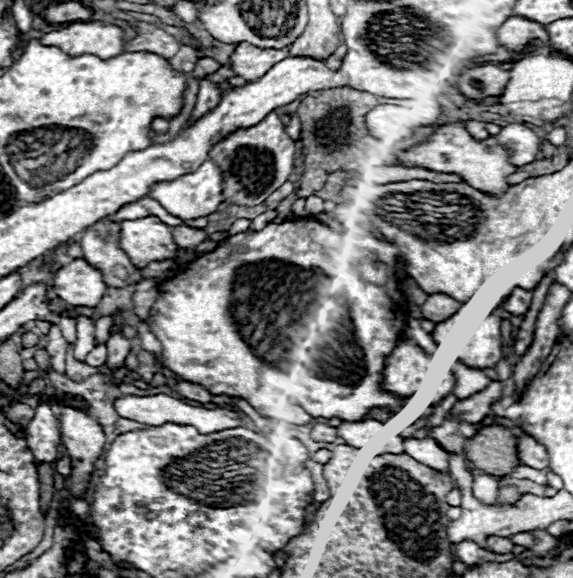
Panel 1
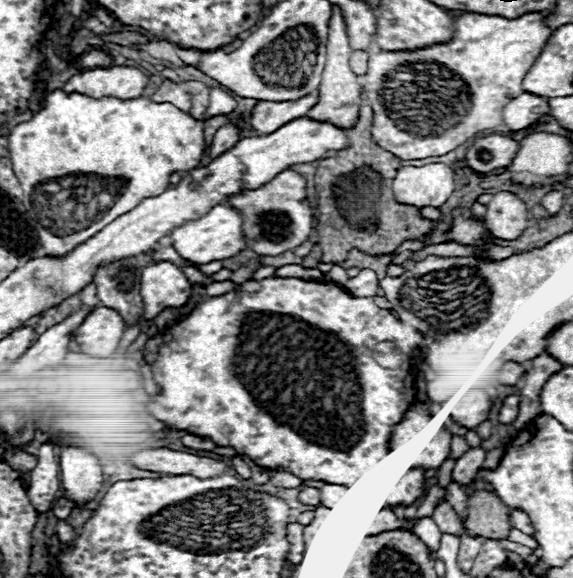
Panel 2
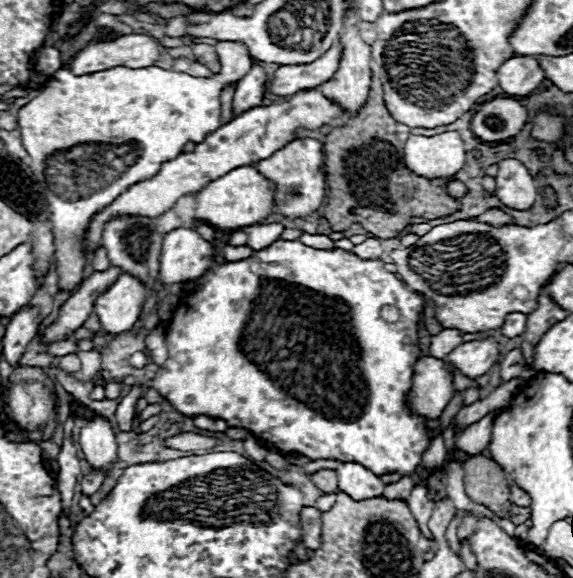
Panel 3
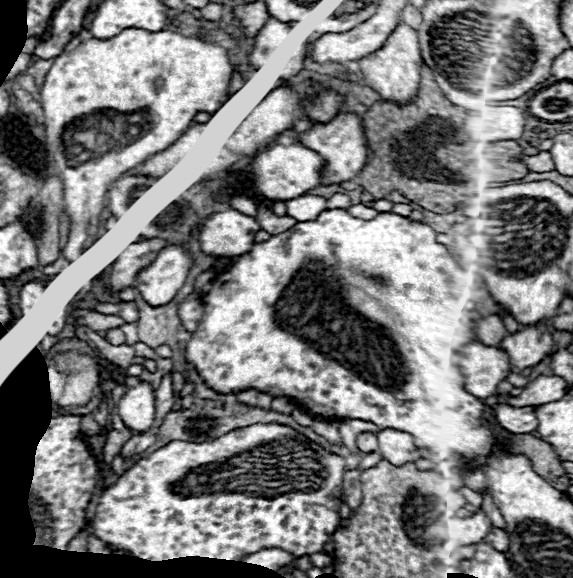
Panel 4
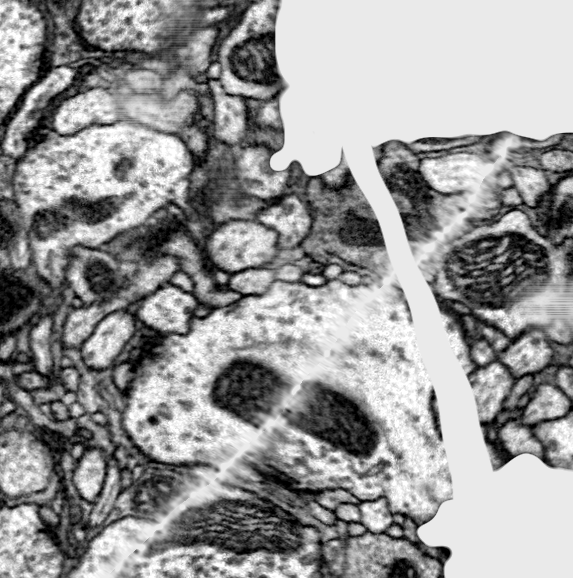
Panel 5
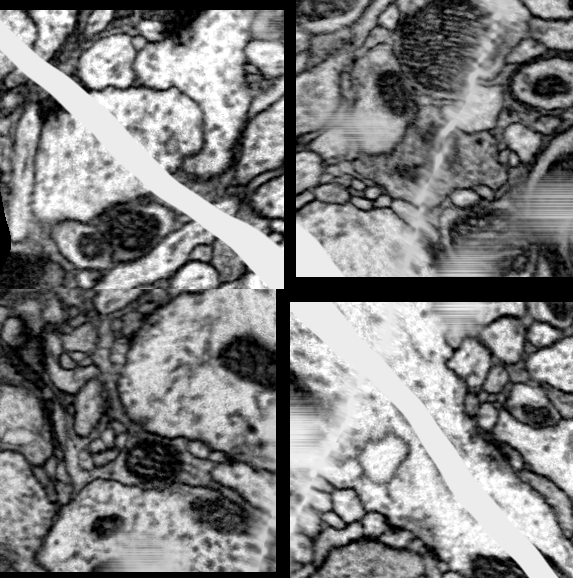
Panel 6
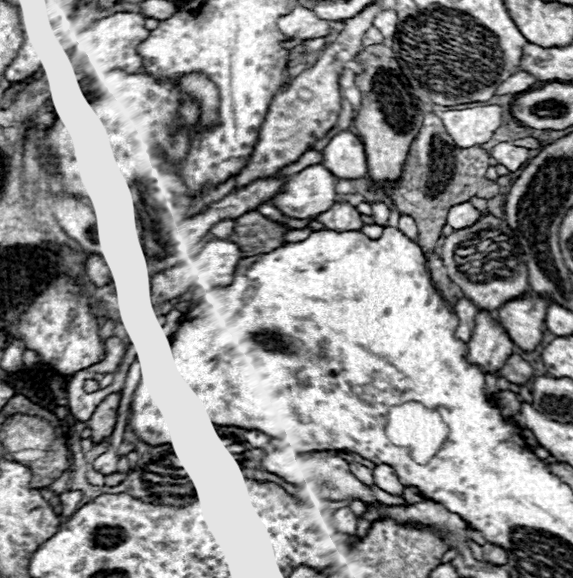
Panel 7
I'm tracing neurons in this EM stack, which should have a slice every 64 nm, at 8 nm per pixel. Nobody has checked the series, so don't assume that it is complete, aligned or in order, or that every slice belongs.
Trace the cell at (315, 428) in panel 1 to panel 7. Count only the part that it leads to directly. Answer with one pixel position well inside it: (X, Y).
(363, 474)

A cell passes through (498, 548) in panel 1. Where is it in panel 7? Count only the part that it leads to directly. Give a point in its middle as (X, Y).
(497, 556)

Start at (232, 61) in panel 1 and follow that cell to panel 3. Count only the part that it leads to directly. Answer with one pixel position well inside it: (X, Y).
(289, 80)

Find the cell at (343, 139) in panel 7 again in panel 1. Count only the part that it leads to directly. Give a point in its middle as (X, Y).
(256, 162)

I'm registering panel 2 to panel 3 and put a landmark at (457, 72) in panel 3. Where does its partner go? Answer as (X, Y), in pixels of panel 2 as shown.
(455, 108)

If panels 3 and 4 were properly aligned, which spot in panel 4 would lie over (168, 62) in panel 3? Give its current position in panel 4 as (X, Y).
(178, 25)

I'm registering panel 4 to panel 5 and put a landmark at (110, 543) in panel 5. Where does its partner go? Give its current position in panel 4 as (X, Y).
(149, 464)

